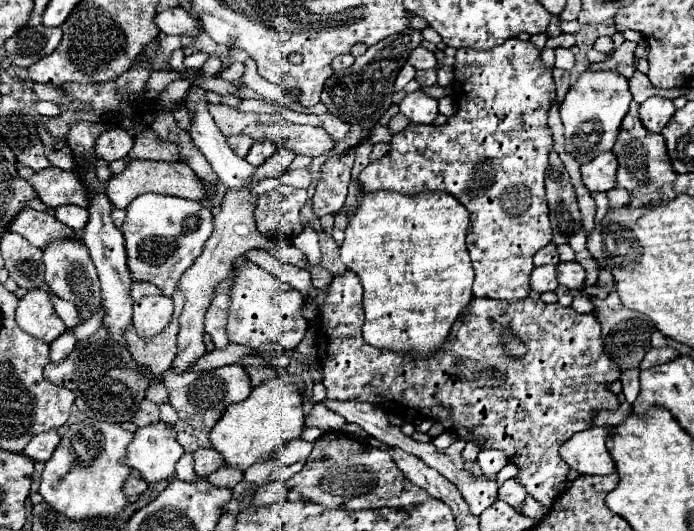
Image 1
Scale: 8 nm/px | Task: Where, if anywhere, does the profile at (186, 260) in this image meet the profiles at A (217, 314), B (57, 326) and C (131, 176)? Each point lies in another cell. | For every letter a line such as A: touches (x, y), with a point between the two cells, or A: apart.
A: apart
B: apart
C: touches (162, 194)

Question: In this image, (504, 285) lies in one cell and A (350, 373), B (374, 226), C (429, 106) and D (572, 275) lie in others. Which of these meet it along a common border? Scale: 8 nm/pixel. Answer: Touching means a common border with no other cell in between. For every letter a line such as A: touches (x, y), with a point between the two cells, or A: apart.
A: touches (500, 299)
B: touches (465, 209)
C: touches (420, 123)
D: apart

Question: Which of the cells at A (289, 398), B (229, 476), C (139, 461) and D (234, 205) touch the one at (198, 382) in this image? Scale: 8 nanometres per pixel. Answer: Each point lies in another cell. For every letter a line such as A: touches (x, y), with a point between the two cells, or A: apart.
A: touches (223, 414)
B: apart
C: touches (177, 439)
D: touches (179, 370)

